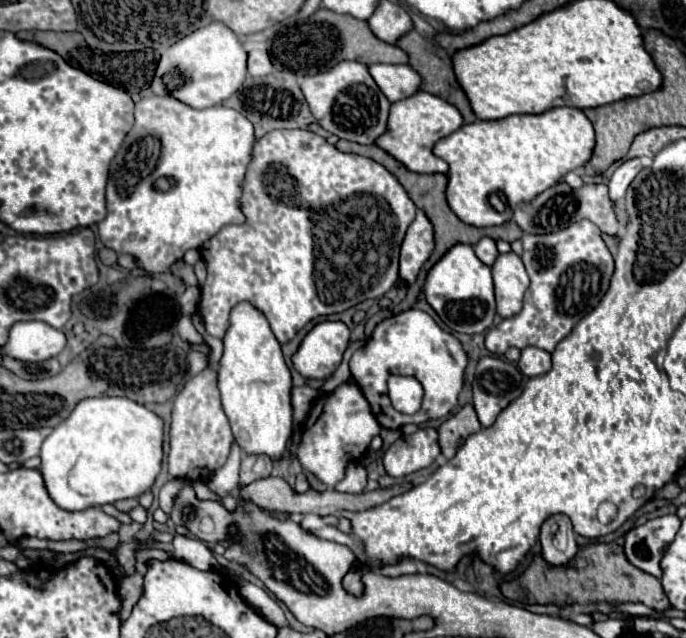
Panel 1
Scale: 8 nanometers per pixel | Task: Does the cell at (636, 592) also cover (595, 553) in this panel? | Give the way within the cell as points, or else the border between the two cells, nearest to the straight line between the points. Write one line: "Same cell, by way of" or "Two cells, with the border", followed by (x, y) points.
Same cell, by way of (635, 593)

